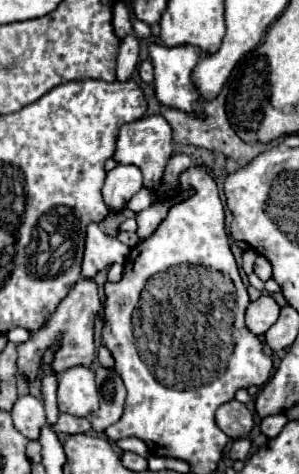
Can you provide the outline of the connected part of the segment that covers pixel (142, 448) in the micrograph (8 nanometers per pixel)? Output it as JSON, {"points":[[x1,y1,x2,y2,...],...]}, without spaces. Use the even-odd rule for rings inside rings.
{"points":[[137,437,119,439,119,441,117,441,117,447,123,449,123,451,133,451,133,453,137,453,137,455,141,455,141,457,149,457,149,455,151,455,149,449,147,449,147,445,145,445,141,439,137,439]]}

